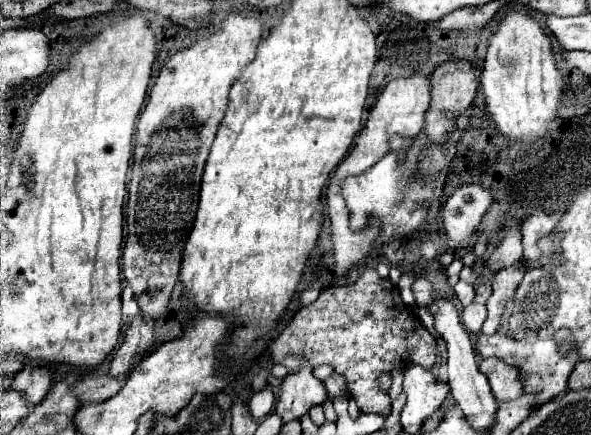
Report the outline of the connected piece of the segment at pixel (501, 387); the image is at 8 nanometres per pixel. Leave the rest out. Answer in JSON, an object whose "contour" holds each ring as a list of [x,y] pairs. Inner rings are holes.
{"contour":[[[497,357],[483,359],[481,371],[487,375],[493,395],[501,401],[515,399],[525,391],[523,381],[521,381],[521,373],[513,365],[507,365],[505,361],[501,361]]]}

